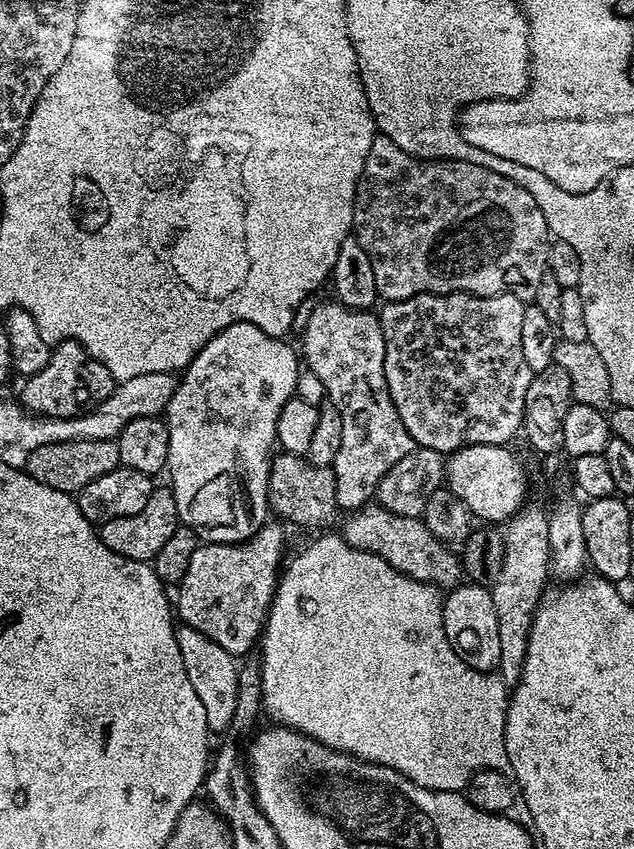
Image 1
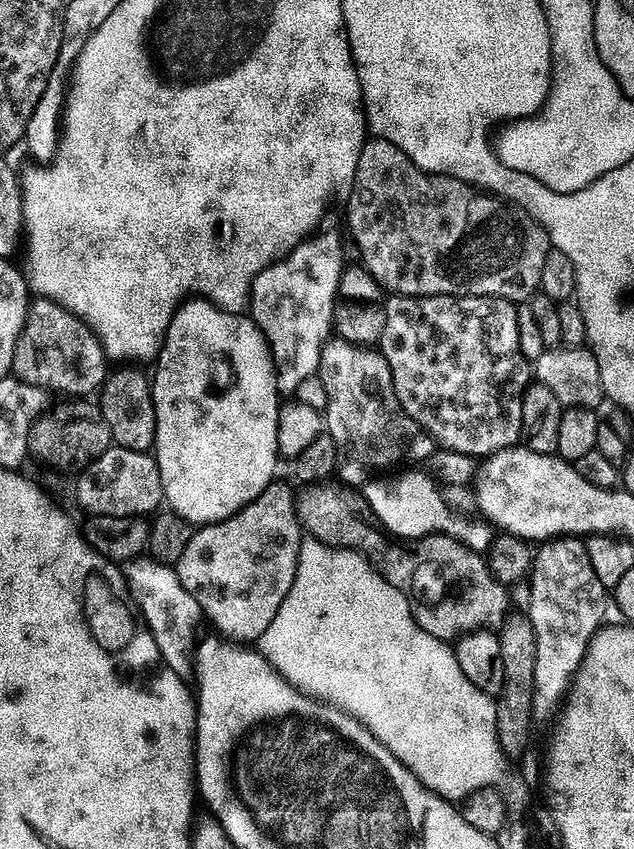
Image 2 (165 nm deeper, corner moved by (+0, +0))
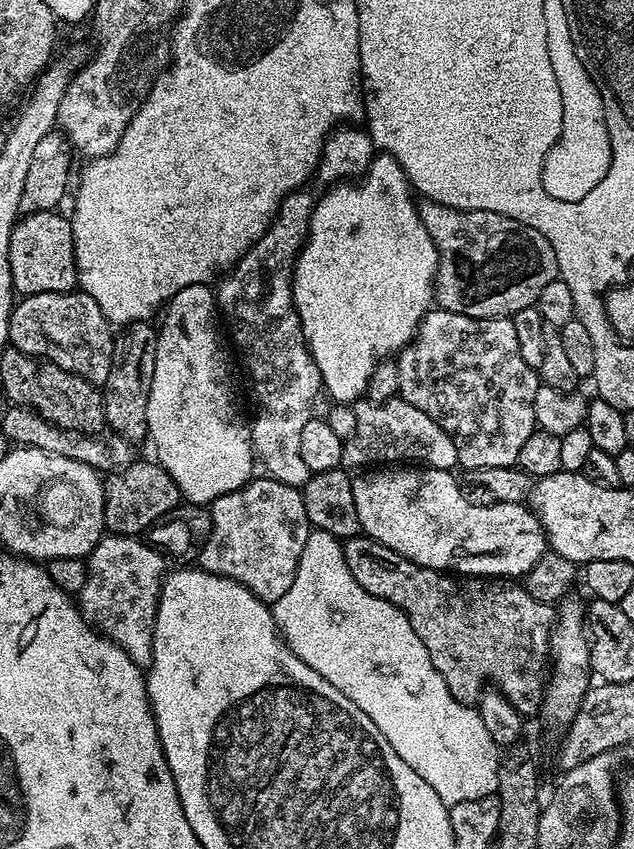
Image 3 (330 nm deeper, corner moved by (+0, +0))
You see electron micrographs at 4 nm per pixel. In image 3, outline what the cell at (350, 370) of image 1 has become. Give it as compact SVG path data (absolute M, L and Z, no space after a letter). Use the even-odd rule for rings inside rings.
M361 398L355 401L354 413L357 429L352 437L343 441L340 450L340 462L345 469L392 466L397 462L411 462L416 466L438 470L452 470L457 467L458 450L454 442L448 437L446 430L442 430L438 422L426 418L426 414L418 410L418 406L410 406L410 402L399 398L382 403Z

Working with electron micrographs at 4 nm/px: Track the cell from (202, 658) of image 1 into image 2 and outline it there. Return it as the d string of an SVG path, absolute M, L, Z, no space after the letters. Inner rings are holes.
M137 558L127 561L122 576L125 581L128 579L128 592L133 600L131 603L143 627L154 638L160 657L170 666L170 670L174 670L181 678L187 677L187 672L188 675L190 672L190 647L194 642L192 634L196 623L201 623L202 620L198 602L194 602L194 598L190 598L186 591L186 586L178 582L175 567L160 564L157 560Z

